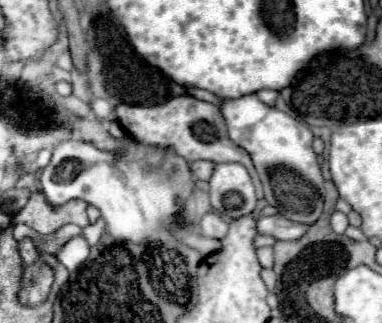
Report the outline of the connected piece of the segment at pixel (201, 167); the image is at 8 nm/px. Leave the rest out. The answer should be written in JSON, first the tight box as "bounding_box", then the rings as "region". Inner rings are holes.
{"bounding_box":[191,161,215,181],"region":[[[193,161],[191,163],[191,169],[193,169],[193,175],[195,179],[203,179],[203,181],[209,181],[213,169],[215,169],[215,163],[213,161]]]}

